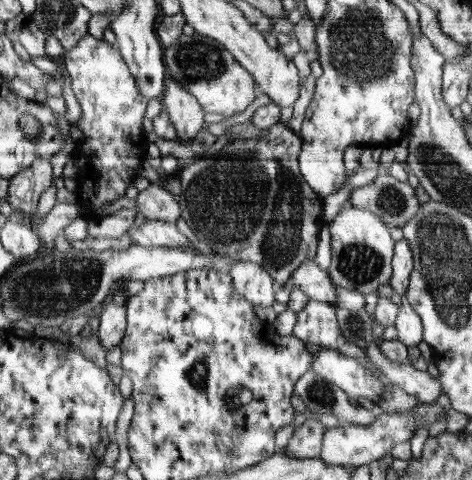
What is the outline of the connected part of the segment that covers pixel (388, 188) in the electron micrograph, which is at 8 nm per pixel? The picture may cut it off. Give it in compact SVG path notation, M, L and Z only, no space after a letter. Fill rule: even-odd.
M377 176L372 183L352 189L348 205L371 210L389 228L403 228L416 216L419 209L416 190L409 182L400 182L394 176Z

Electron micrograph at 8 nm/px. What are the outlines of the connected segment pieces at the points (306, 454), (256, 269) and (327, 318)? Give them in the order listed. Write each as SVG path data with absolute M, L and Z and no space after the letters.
M307 415L307 419L295 427L288 445L282 451L297 459L318 457L322 452L325 429L322 422Z
M244 261L234 263L228 272L234 280L234 287L248 302L253 302L258 307L272 306L274 304L274 280L270 278L271 273L259 263Z
M310 299L307 305L296 313L297 319L292 336L302 342L318 344L322 348L332 348L346 356L358 359L374 376L385 380L385 376L371 362L371 358L356 345L349 344L340 332L335 307L329 303Z

